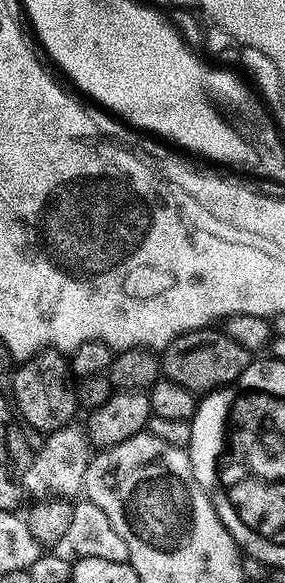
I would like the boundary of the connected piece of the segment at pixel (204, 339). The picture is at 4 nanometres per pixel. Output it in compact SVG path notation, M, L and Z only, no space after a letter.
M207 326L183 331L167 348L161 349L162 376L172 382L180 382L180 386L195 394L217 392L219 388L225 388L227 384L238 380L240 374L244 374L246 367L252 363L252 353L244 350L244 346L232 342L232 338L228 338L225 331L213 332L214 330L213 327Z

